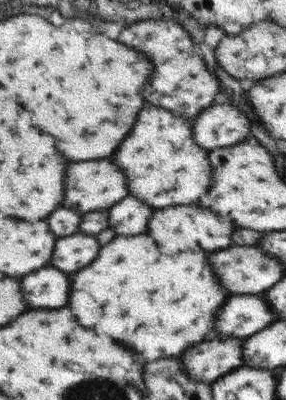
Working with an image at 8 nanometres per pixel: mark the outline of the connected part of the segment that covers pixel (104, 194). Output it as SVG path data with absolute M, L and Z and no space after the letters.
M98 159L98 161L82 161L72 163L68 177L66 177L66 199L60 207L76 210L78 214L106 210L115 203L128 196L128 180L124 170L112 159Z

